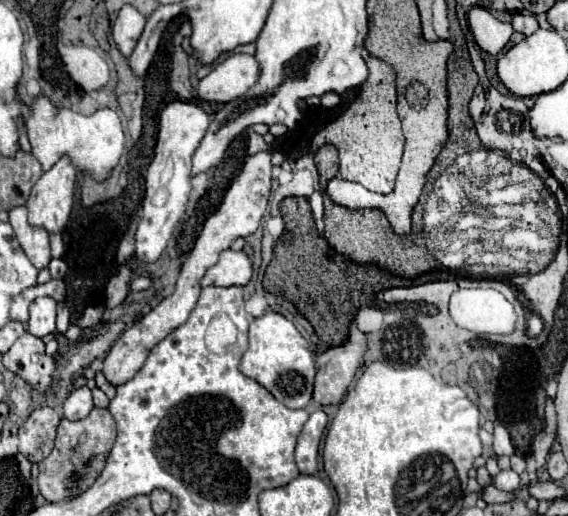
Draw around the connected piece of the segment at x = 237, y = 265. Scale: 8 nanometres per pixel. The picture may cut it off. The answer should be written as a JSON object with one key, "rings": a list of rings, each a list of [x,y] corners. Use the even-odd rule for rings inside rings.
{"rings":[[[226,250],[220,254],[218,264],[206,270],[202,278],[202,286],[232,286],[232,284],[248,284],[252,276],[252,262],[244,252]]]}

